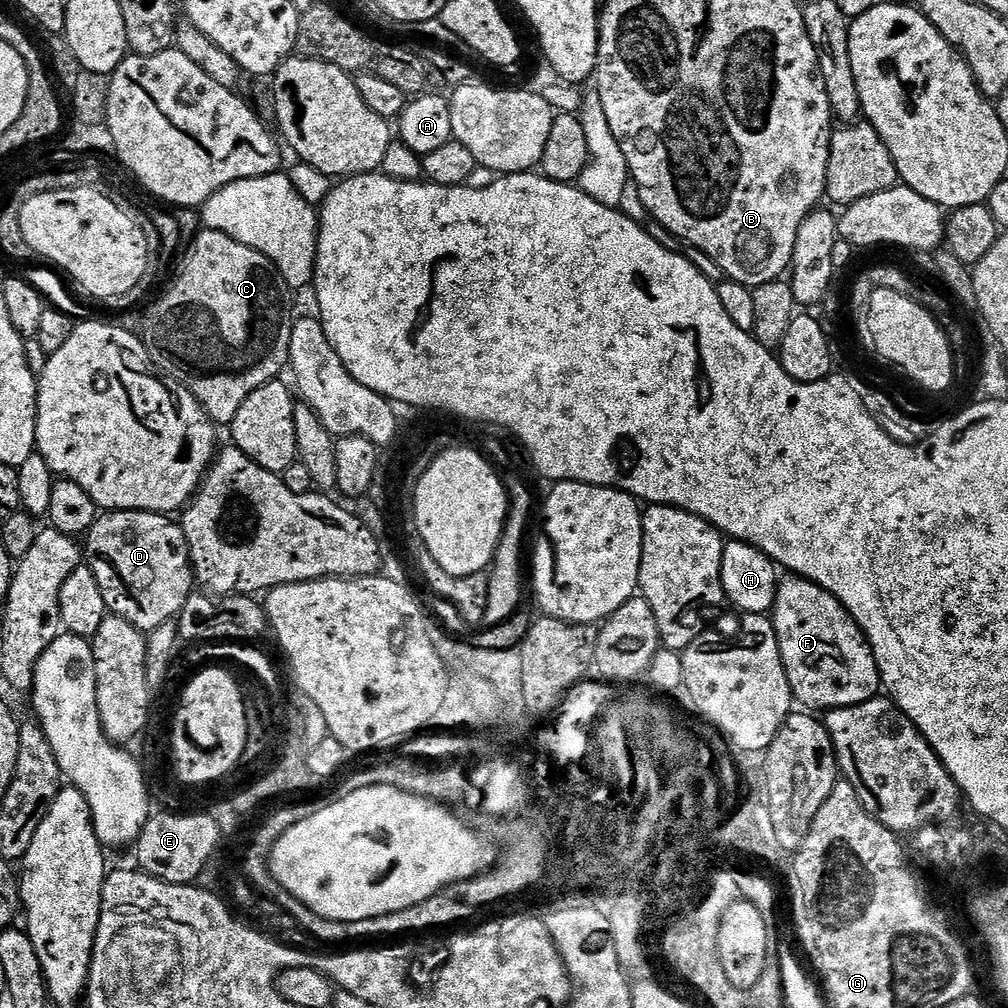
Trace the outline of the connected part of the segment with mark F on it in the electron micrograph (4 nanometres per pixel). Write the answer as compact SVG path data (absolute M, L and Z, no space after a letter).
M788 574L776 585L776 601L770 613L770 619L776 636L780 640L780 653L782 662L786 666L786 678L792 687L793 697L800 700L805 709L845 708L854 704L861 704L871 700L881 691L880 671L876 665L876 659L872 653L868 640L864 637L864 631L854 622L854 618L822 586L810 582L806 578L795 574Z

